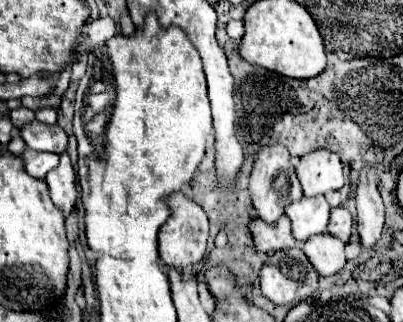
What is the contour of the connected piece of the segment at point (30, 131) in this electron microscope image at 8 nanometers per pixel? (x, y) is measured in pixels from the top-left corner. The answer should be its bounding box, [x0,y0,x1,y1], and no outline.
[19,120,67,154]

